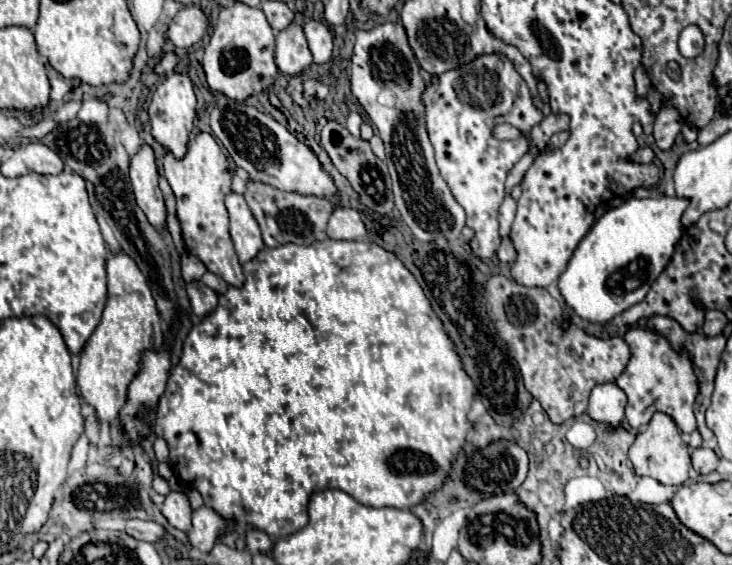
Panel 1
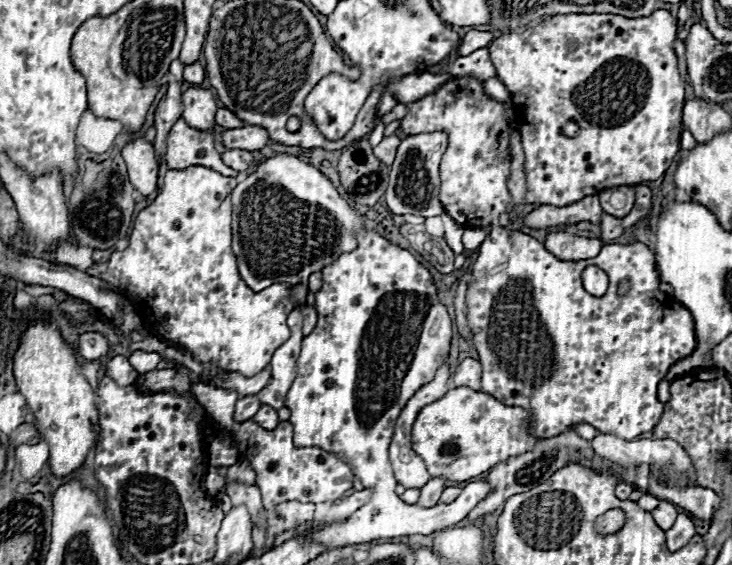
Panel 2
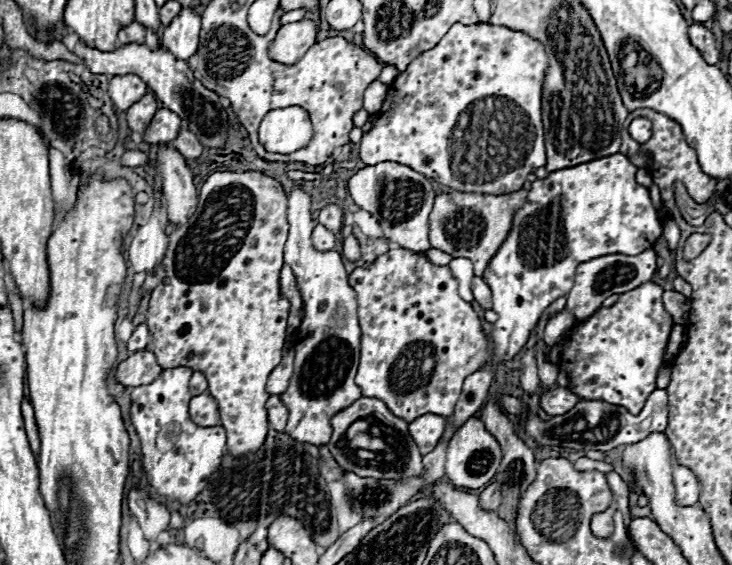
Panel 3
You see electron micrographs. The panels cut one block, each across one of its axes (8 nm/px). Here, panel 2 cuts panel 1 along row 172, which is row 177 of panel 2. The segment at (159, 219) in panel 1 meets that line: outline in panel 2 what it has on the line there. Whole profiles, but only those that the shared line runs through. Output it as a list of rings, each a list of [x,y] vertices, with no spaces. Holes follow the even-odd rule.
[[[138,138],[122,148],[122,156],[128,166],[130,182],[142,196],[150,196],[156,190],[158,180],[158,162],[154,156],[152,144],[144,138]]]

